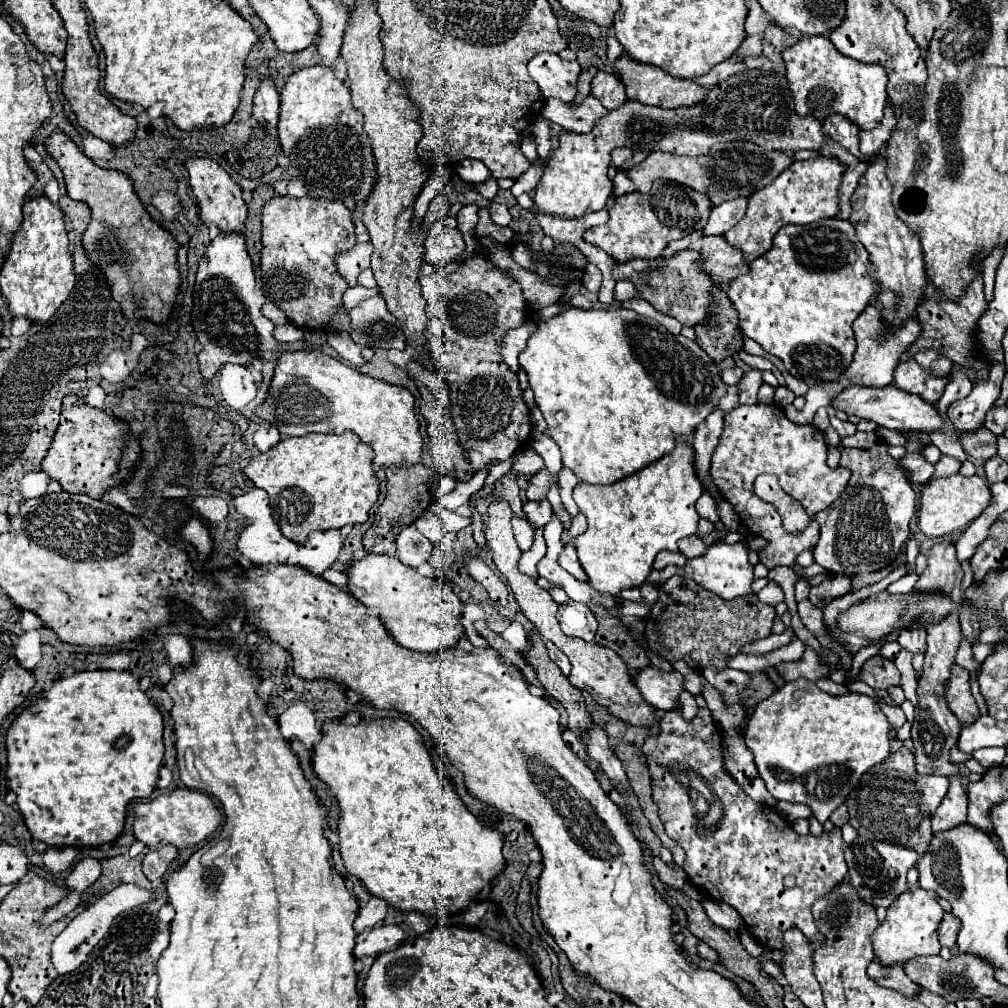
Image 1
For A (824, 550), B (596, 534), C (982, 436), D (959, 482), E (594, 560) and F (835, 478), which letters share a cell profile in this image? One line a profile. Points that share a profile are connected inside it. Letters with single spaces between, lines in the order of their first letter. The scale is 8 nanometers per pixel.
A
B E
C
D
F

